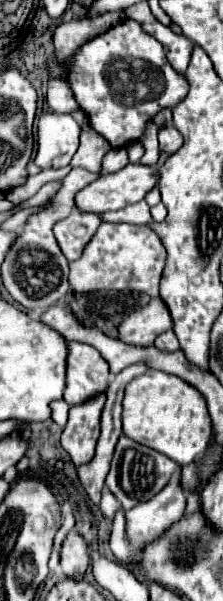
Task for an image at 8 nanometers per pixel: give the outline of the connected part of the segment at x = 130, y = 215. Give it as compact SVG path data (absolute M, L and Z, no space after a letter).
M144 199L140 201L140 203L136 203L136 205L126 207L124 211L110 211L110 213L104 213L102 219L104 219L104 221L126 221L126 223L150 225L150 227L156 227L156 225L158 225L158 223L152 221L152 217L150 217L150 207Z

